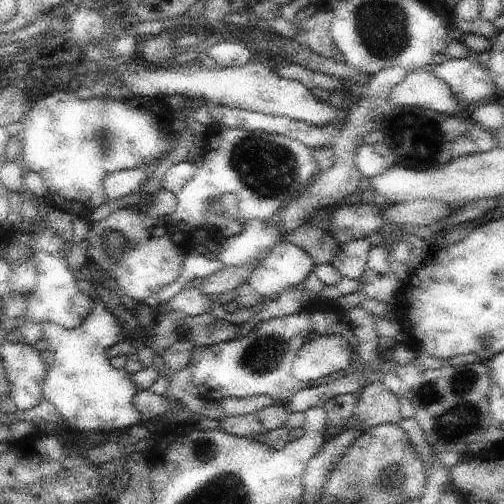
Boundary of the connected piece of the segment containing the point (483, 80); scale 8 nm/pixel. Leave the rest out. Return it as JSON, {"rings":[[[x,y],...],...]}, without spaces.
{"rings":[[[476,58],[450,59],[440,65],[432,64],[429,69],[453,90],[463,105],[462,114],[469,114],[471,106],[496,96],[489,69],[479,66]]]}

